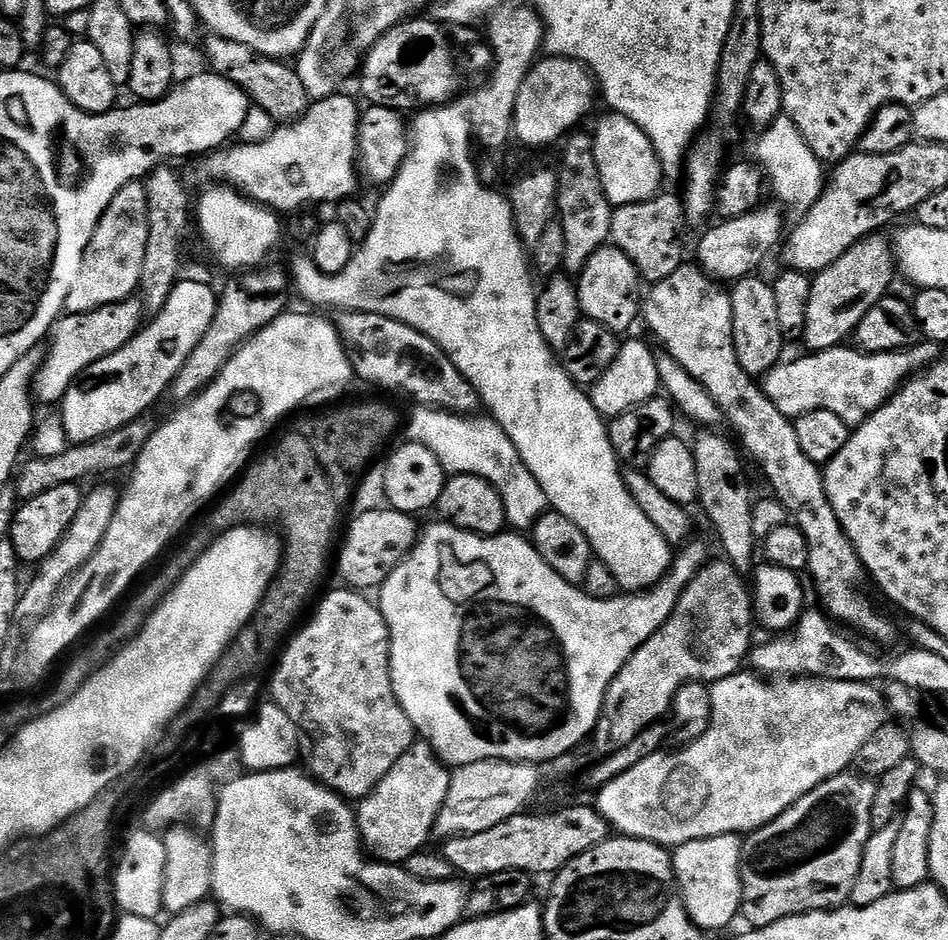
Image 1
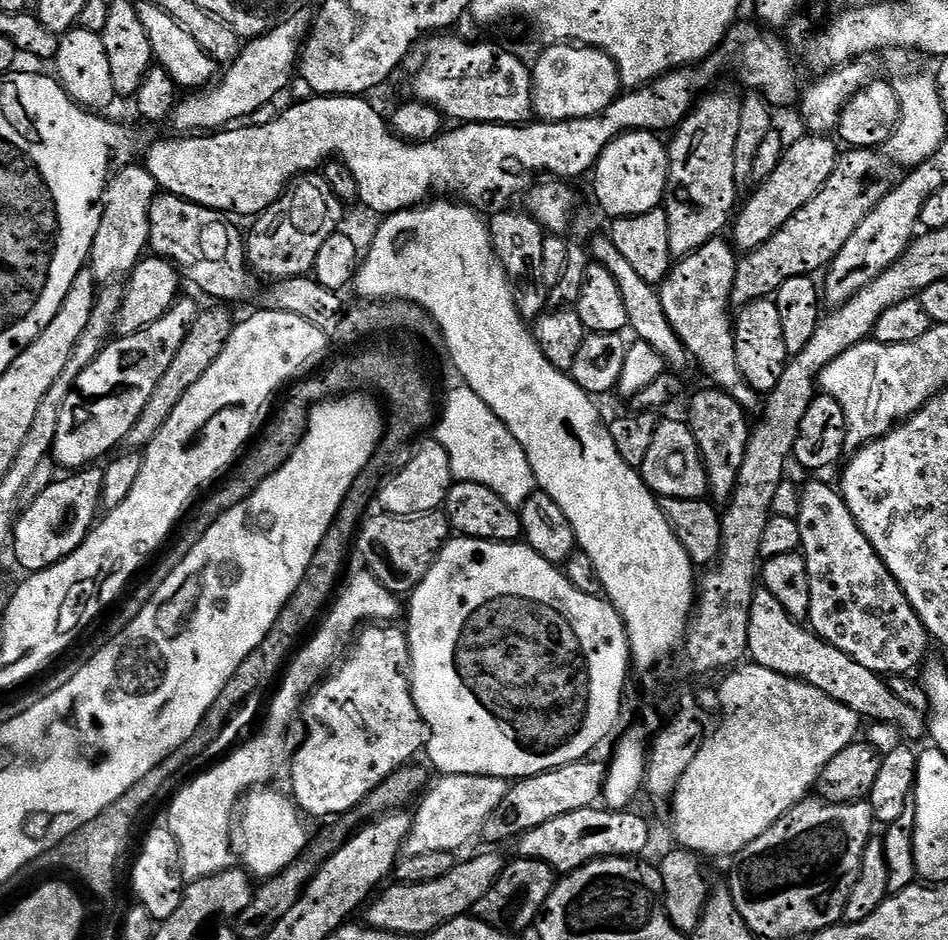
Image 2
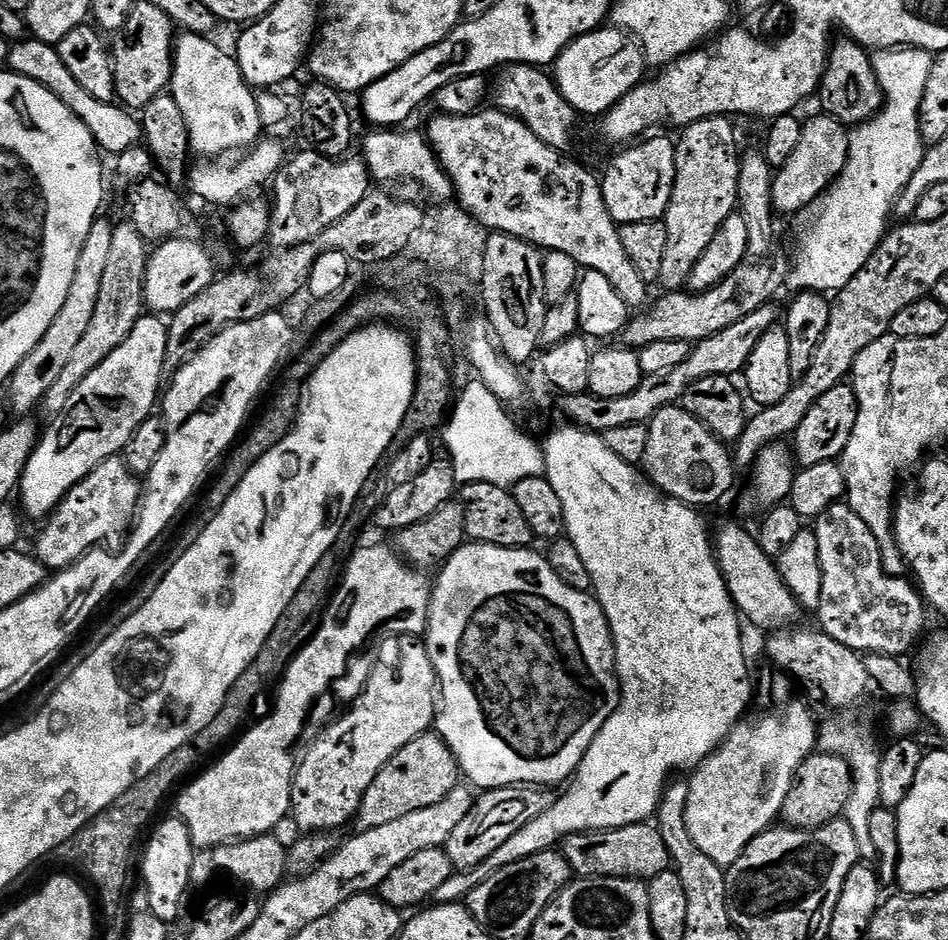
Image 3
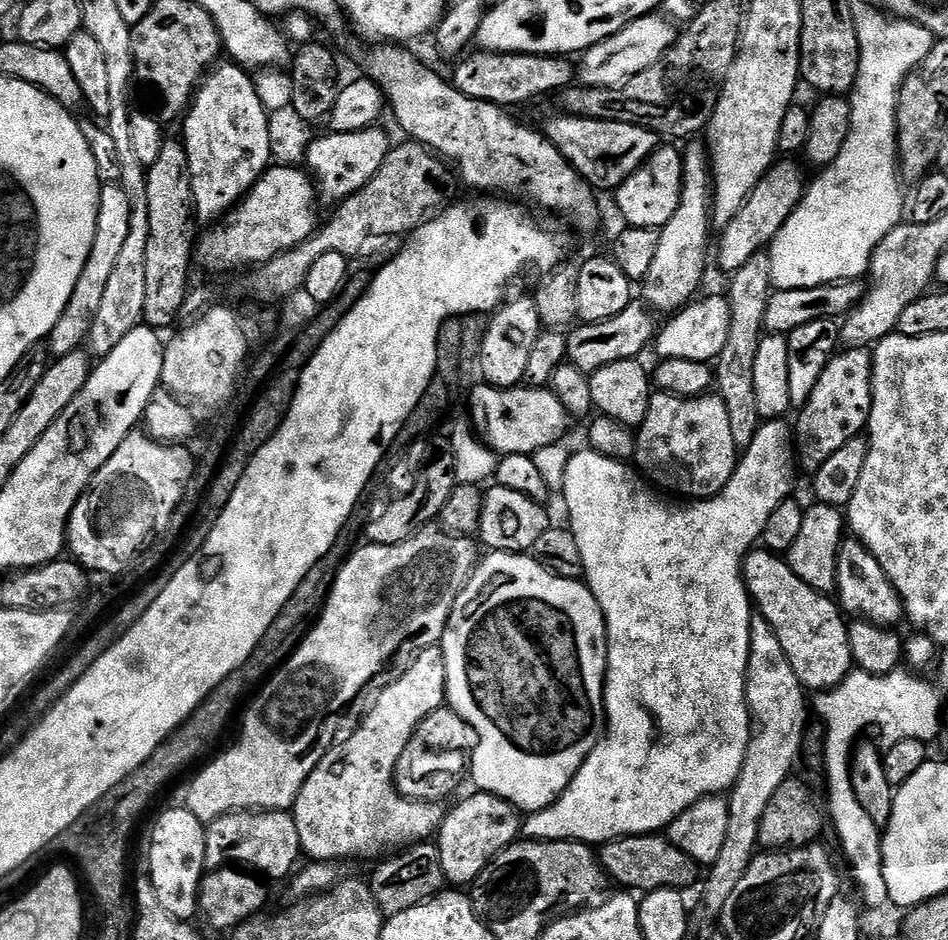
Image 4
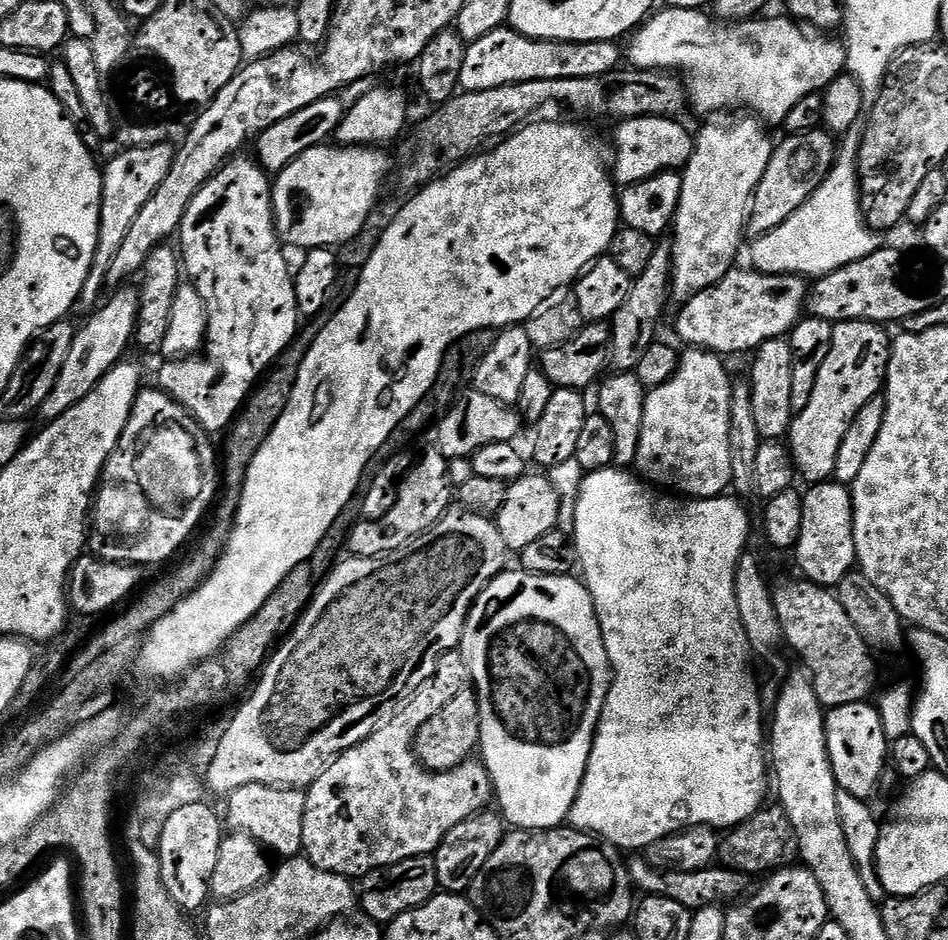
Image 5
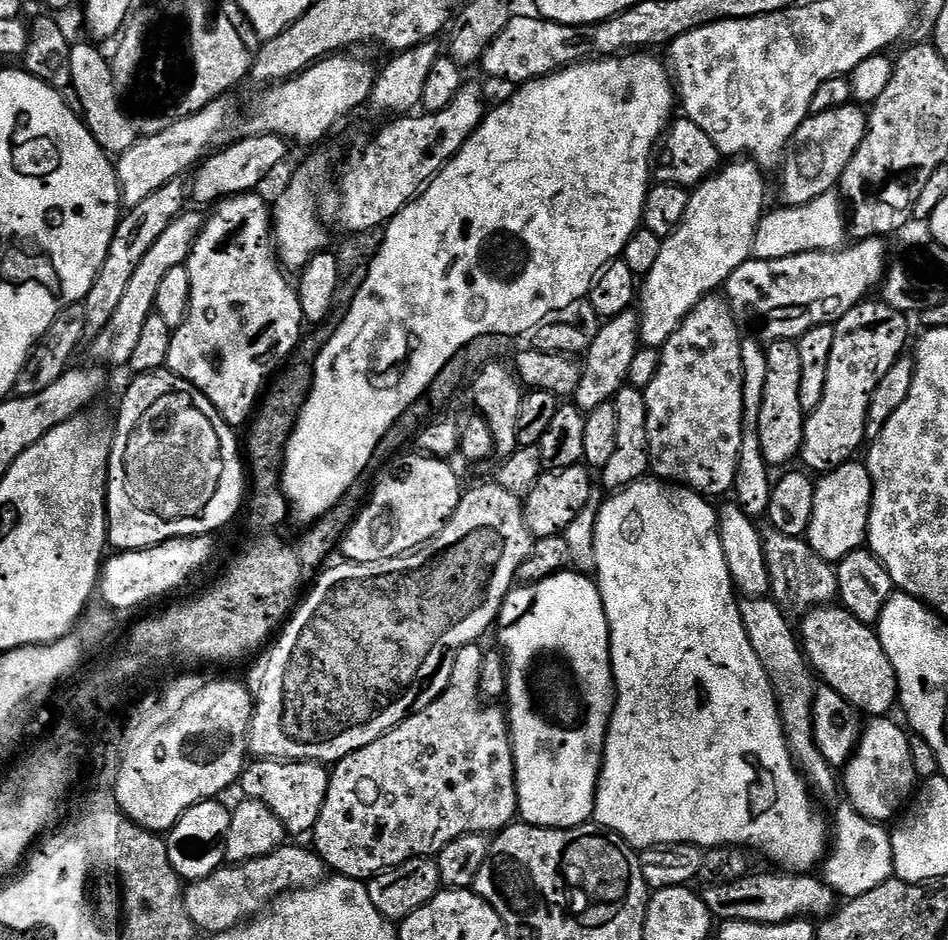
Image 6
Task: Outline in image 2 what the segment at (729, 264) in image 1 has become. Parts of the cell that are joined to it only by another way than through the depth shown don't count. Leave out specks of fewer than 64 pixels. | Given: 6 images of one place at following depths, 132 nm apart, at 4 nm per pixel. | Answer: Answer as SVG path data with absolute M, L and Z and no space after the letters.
M804 134L801 140L793 144L791 141L784 149L784 157L778 162L778 170L762 181L757 187L760 189L745 204L743 201L730 228L735 247L752 252L765 244L786 222L790 222L790 218L794 218L794 214L798 214L798 210L802 210L802 206L806 206L806 202L810 202L818 190L822 190L826 178L834 174L838 159L836 148L837 141L824 134Z

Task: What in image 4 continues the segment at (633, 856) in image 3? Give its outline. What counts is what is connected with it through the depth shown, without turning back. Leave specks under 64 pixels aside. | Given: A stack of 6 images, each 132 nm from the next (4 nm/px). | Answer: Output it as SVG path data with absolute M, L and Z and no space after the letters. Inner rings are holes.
M664 834L622 836L618 840L609 840L599 849L598 859L609 881L617 880L618 883L628 887L625 889L635 890L640 894L663 888L688 890L688 887L696 879L699 881L702 876L696 861L682 854L682 850L678 850L678 846L671 844L667 835ZM632 888L637 888L637 890Z

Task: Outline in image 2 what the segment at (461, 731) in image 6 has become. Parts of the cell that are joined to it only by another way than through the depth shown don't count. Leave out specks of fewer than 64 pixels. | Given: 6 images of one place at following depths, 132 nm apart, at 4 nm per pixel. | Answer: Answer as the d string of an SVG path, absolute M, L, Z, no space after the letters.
M368 626L355 637L350 651L343 657L342 663L327 678L316 685L314 691L307 697L302 708L303 719L308 719L308 733L304 736L304 741L300 744L300 749L292 756L292 792L291 799L301 813L312 816L332 816L339 818L346 812L359 809L360 804L368 797L369 791L378 787L392 772L397 772L399 768L405 767L408 760L416 751L421 751L426 740L426 729L424 721L420 719L420 711L412 697L412 682L410 673L412 671L412 655L408 645L408 633L400 626Z

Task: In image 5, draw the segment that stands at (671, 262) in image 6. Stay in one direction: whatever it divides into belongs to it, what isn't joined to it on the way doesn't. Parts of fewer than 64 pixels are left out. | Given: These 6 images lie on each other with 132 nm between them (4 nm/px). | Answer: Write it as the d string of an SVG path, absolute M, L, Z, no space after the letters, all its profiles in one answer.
M748 118L752 120L740 120L737 124L708 124L699 133L695 133L694 139L696 149L690 158L690 162L682 170L682 194L678 202L678 210L676 211L676 219L670 229L671 246L672 246L672 273L671 273L671 291L670 296L673 301L677 300L677 305L682 306L690 298L694 298L702 290L706 290L710 286L714 286L727 274L733 271L736 255L740 252L740 243L746 240L746 225L748 223L748 210L752 207L752 195L756 192L756 187L762 182L762 174L766 174L766 166L770 166L770 158L774 147L774 140L764 133L765 125L759 119Z

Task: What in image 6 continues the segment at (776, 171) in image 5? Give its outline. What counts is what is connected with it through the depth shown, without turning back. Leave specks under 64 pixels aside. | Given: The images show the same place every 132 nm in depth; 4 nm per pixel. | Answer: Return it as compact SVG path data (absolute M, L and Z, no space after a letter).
M855 103L809 115L792 135L791 145L784 149L778 168L780 196L785 200L781 201L788 206L799 206L814 202L822 194L833 191L867 133L865 109Z

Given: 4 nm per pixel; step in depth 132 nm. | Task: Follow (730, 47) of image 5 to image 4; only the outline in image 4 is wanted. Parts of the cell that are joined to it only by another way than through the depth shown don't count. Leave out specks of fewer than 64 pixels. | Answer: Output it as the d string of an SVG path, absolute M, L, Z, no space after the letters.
M660 14L643 16L630 22L618 34L598 42L579 57L579 83L586 88L618 88L634 74L646 70L646 66L654 66L654 62L658 62L658 58L662 58L664 51L676 42L678 32L671 26L673 27Z

